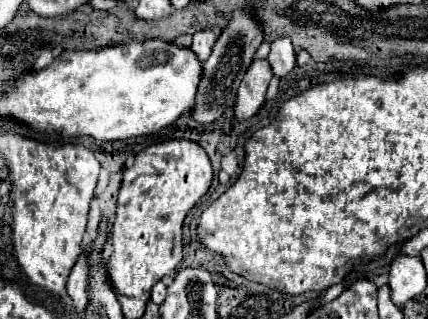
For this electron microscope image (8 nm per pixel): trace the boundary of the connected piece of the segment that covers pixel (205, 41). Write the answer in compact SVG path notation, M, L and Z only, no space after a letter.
M212 28L198 30L194 34L194 40L192 40L192 50L198 52L200 60L206 60L210 56L210 50L212 50L214 42L216 42L216 32Z

